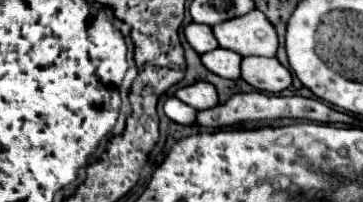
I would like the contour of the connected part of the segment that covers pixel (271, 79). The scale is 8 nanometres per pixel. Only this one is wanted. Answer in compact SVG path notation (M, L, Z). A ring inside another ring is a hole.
M250 56L242 60L242 78L258 88L272 94L286 90L292 84L292 72L284 68L278 58L264 58L264 56Z

